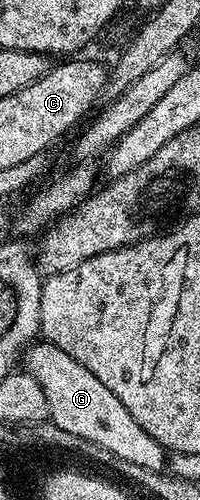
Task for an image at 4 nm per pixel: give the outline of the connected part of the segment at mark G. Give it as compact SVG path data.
M36 341L26 348L25 370L41 385L45 393L45 401L49 412L49 419L56 423L58 428L65 429L74 436L83 437L94 445L103 446L115 454L118 458L131 461L134 465L141 465L144 469L162 472L163 455L165 449L137 421L121 401L111 392L107 386L101 385L85 365L77 365L69 353L57 349L57 345L46 341Z

